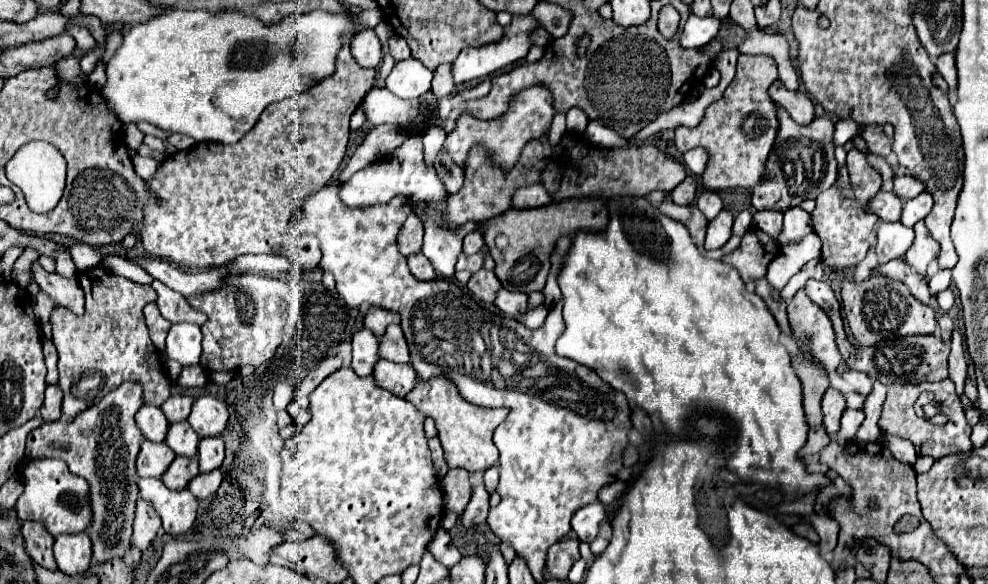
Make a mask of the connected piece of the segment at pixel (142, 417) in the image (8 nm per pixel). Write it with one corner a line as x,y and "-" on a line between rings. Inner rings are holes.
148,406
136,414
138,428
142,430
142,436
150,442
162,442
168,432
168,420
164,412
158,406

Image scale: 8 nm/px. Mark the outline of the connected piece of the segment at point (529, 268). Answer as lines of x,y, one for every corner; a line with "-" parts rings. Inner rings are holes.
568,200
568,204
552,204
534,210
508,210
502,216
482,222
480,230
496,262
494,274
502,288
530,294
544,288
550,272
550,254
562,234
574,236
578,230
604,230
606,224
608,208
604,200

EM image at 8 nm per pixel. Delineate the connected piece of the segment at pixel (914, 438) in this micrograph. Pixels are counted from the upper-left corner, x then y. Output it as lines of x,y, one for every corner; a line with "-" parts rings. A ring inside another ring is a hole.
942,380
936,384
916,384
916,386
902,386
902,384
892,384
888,390
888,398
884,402
884,410
880,416
880,428
884,434
896,434
900,438
906,438
914,444
918,456
932,456
934,460
940,460
950,454
960,454
960,452
970,452
972,440
970,440
970,424
964,416
964,408
960,404
960,398
954,390
952,380
-
924,390
932,390
936,394
936,402
942,408
942,414
946,414
950,420
944,426
934,426
924,418
918,418
914,412
914,402

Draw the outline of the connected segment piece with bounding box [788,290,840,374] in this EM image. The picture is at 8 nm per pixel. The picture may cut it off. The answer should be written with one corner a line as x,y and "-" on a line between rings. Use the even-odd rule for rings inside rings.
798,290
798,294
788,304
788,318
796,332
800,348
808,348
808,352
812,352
812,356
824,364
826,372
832,374
840,362
840,352
836,348
836,336
826,312
816,306
804,294
804,290

